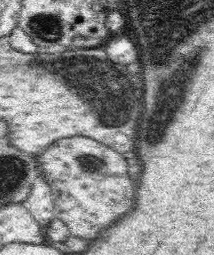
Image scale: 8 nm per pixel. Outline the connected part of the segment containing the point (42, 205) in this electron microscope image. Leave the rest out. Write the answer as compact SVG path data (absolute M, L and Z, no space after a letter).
M44 174L33 180L28 198L21 205L35 218L42 228L47 228L54 218L53 194Z

